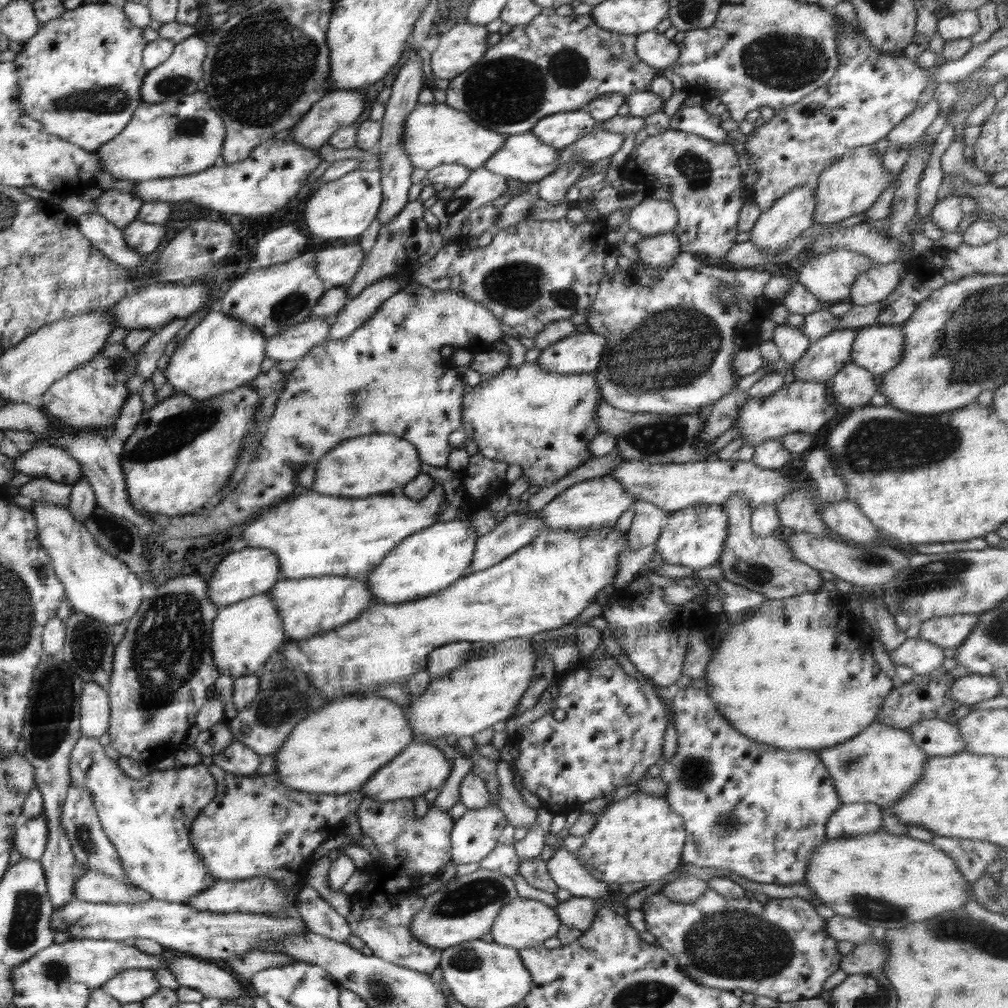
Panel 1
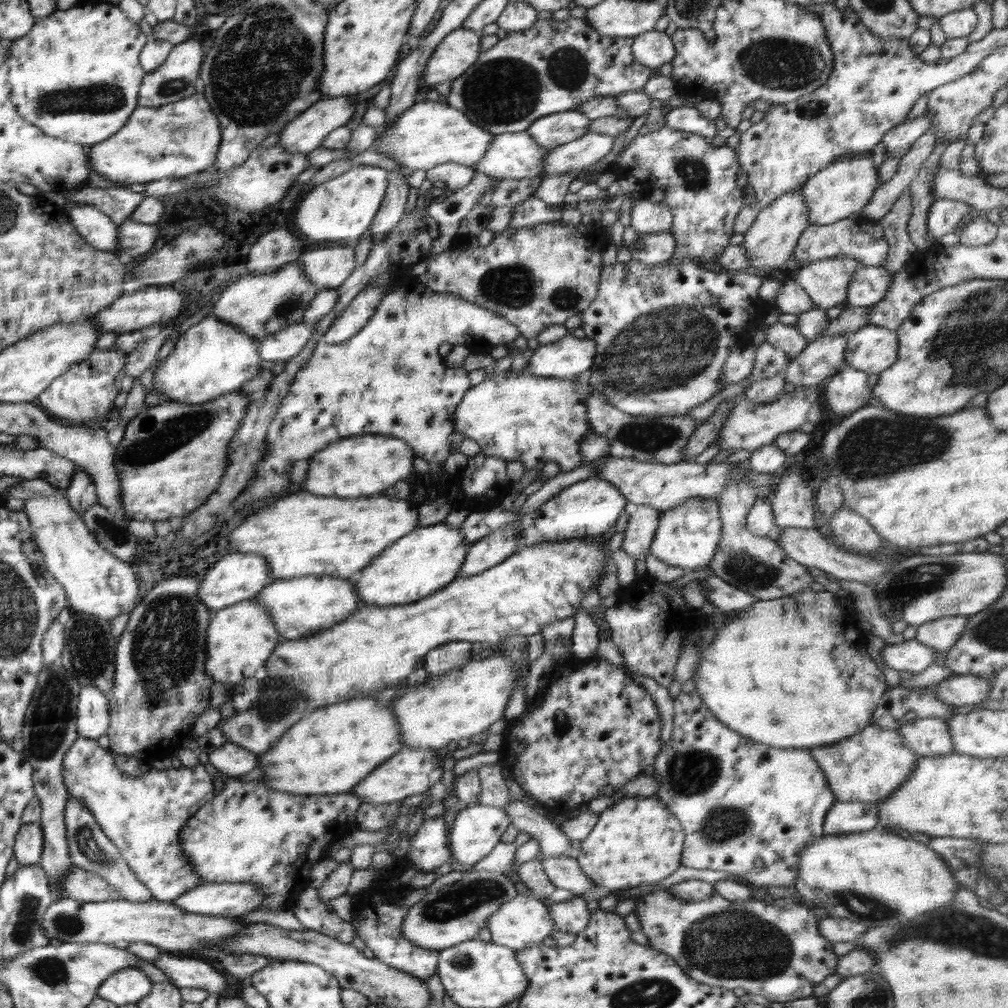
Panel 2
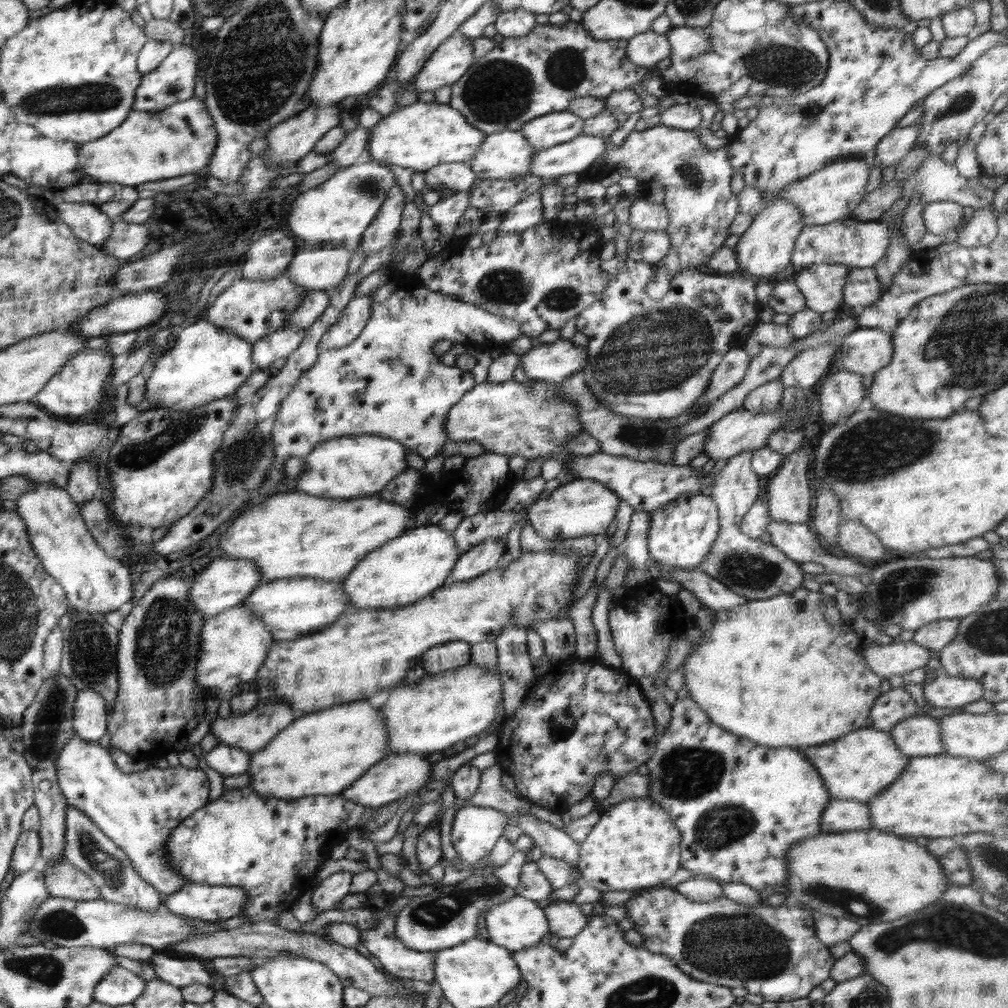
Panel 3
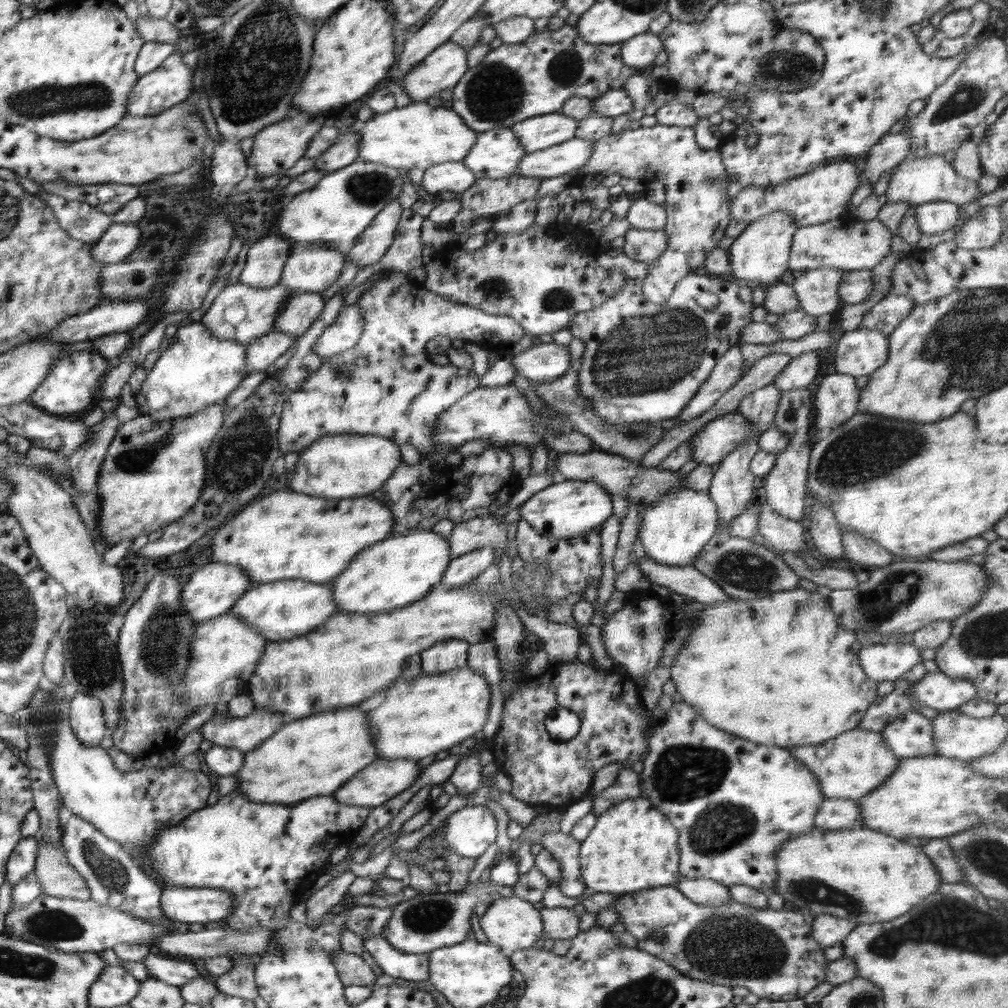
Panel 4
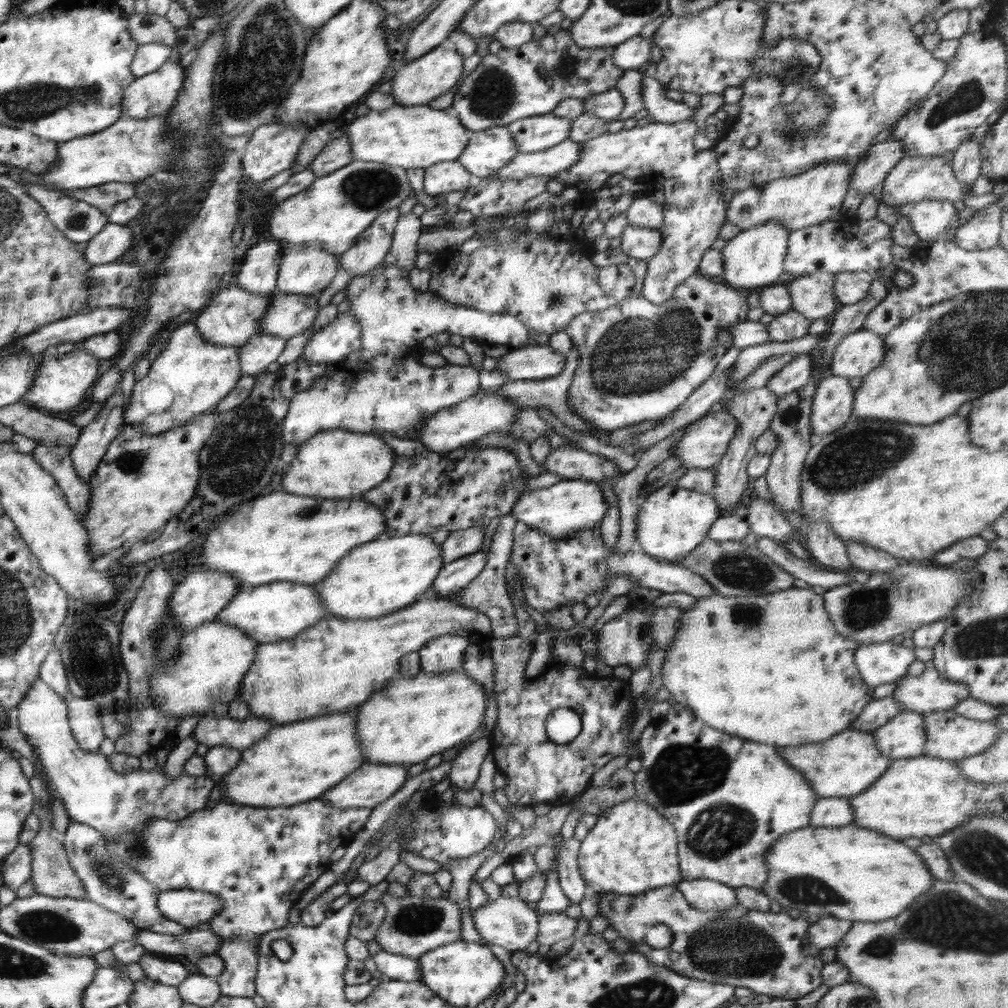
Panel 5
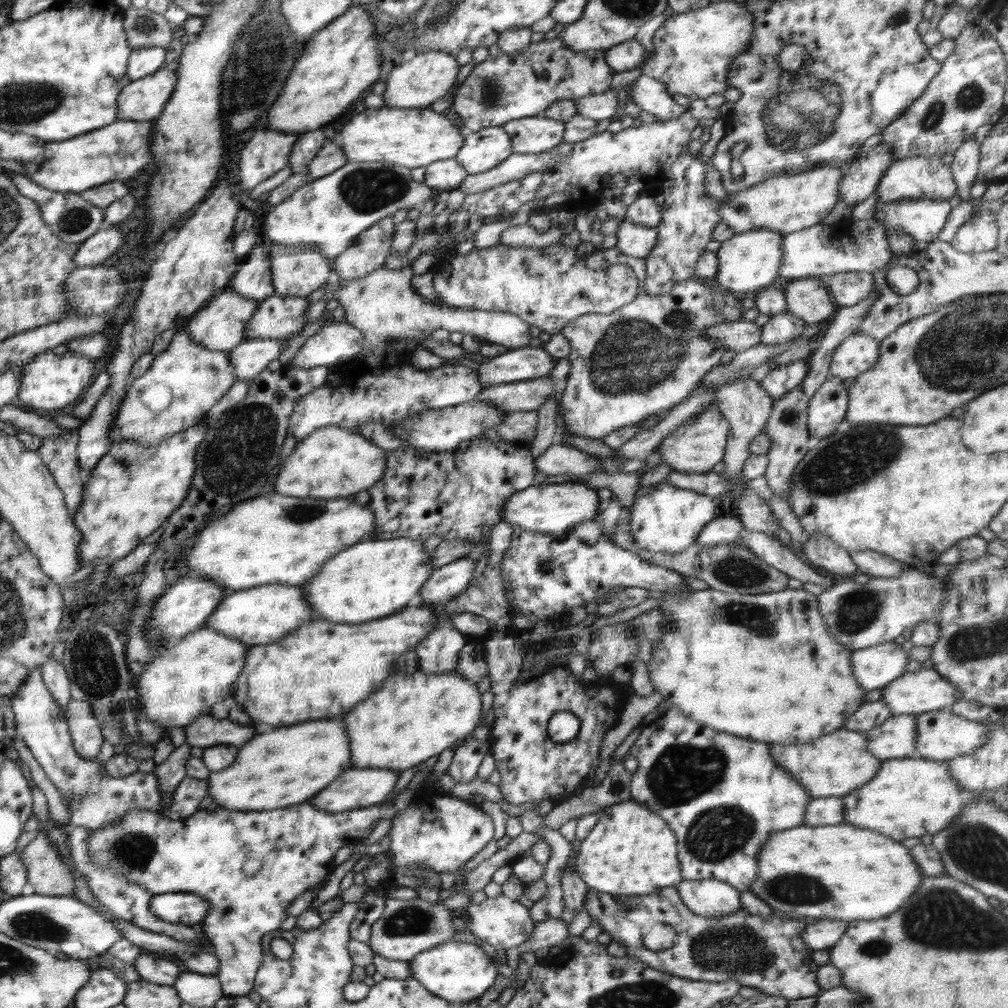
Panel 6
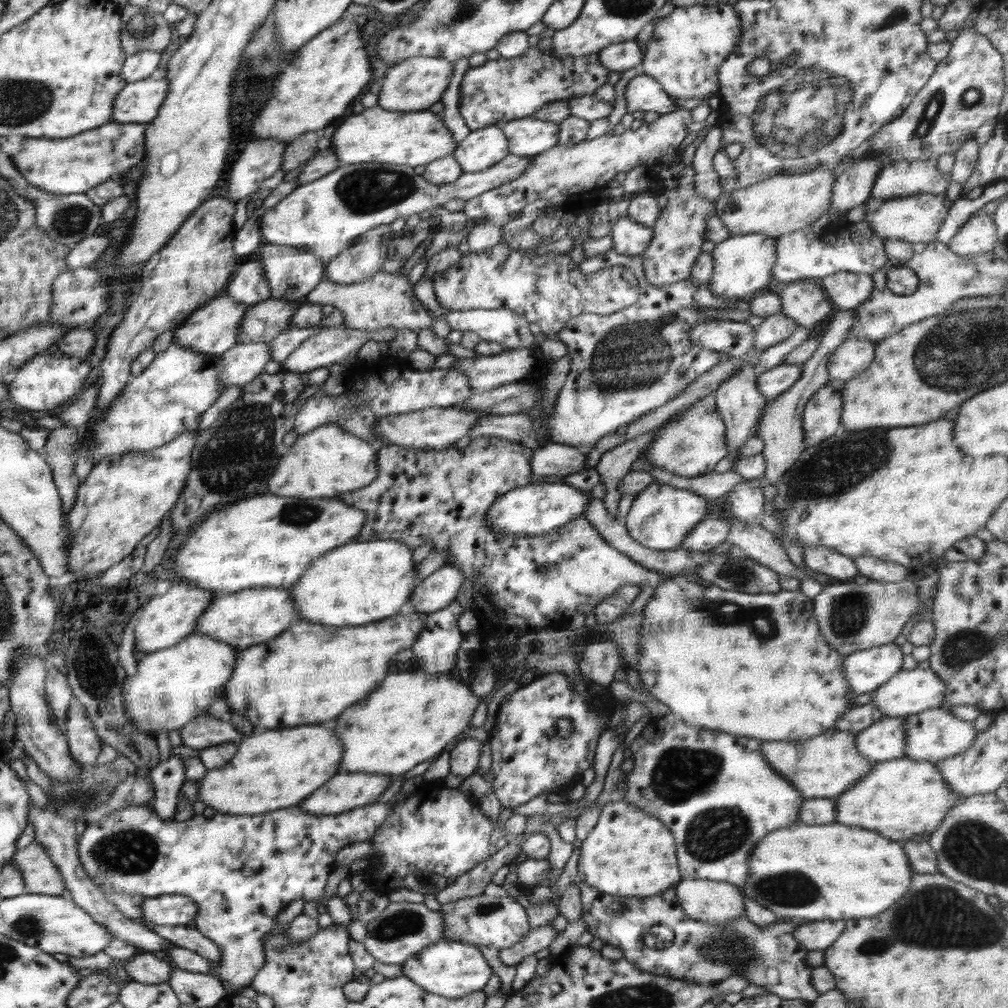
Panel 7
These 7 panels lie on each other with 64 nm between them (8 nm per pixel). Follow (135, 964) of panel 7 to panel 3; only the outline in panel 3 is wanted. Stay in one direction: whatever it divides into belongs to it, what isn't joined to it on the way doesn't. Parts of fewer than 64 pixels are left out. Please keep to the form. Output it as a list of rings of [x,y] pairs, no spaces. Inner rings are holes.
[[[156,954],[149,960],[158,979],[162,979],[178,988],[188,984],[204,984],[212,989],[216,986],[214,972],[207,968],[205,961],[199,958],[185,960],[170,955]]]

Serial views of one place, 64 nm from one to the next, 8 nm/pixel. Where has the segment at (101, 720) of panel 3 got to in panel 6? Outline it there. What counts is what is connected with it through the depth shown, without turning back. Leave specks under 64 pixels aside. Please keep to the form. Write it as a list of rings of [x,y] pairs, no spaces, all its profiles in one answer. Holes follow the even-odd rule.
[[[70,699],[67,709],[70,736],[73,737],[74,749],[82,757],[96,759],[100,746],[104,742],[102,728],[98,718],[94,716],[93,708],[88,701]]]

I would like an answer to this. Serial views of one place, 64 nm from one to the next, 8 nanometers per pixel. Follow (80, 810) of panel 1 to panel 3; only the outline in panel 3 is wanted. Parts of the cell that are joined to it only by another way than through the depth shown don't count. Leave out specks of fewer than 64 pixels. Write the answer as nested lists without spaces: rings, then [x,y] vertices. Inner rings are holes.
[[[68,806],[67,809],[64,858],[91,877],[94,885],[99,889],[102,900],[124,904],[129,908],[135,906],[135,908],[138,907],[145,912],[155,910],[158,904],[162,903],[160,895],[136,873],[130,858],[126,856],[126,852],[111,838],[108,838],[88,815],[74,806]]]

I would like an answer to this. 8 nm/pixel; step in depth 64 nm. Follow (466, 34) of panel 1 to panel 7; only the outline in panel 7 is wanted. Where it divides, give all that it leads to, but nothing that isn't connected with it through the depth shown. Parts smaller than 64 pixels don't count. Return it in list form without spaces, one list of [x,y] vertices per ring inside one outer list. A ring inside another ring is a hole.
[[[442,56],[408,58],[388,69],[378,94],[378,105],[394,111],[428,110],[435,102],[440,101],[453,74],[453,65]]]

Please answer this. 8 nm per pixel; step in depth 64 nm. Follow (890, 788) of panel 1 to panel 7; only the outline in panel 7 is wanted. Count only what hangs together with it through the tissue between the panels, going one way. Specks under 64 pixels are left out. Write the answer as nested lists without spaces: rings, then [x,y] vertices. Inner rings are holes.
[[[831,730],[808,740],[760,741],[760,751],[774,771],[786,777],[806,799],[835,798],[872,772],[876,763],[856,749],[856,733]]]

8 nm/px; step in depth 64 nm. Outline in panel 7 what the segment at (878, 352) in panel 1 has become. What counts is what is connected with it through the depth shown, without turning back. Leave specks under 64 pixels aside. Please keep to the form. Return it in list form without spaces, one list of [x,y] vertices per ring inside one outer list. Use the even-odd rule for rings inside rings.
[[[847,338],[830,356],[828,374],[830,379],[852,380],[864,372],[872,360],[877,342],[868,339]]]

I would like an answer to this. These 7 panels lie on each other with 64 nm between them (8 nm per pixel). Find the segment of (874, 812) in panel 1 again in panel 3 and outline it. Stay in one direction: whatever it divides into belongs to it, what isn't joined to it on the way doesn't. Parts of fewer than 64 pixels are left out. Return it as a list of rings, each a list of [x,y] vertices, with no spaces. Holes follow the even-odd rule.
[[[832,799],[820,818],[822,833],[870,829],[870,805],[856,800]]]

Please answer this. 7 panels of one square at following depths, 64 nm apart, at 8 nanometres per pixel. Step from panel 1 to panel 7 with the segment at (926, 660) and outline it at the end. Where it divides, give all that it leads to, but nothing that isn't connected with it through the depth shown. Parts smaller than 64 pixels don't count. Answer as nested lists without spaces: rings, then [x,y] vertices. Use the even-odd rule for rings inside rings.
[[[896,643],[853,652],[844,658],[844,675],[856,694],[873,692],[902,670],[904,654]]]

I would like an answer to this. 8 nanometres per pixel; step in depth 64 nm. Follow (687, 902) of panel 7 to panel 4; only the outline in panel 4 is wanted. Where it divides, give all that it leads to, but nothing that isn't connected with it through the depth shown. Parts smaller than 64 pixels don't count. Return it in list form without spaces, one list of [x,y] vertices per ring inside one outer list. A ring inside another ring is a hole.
[[[682,878],[675,884],[677,890],[696,904],[719,906],[730,902],[728,887],[703,878]]]

